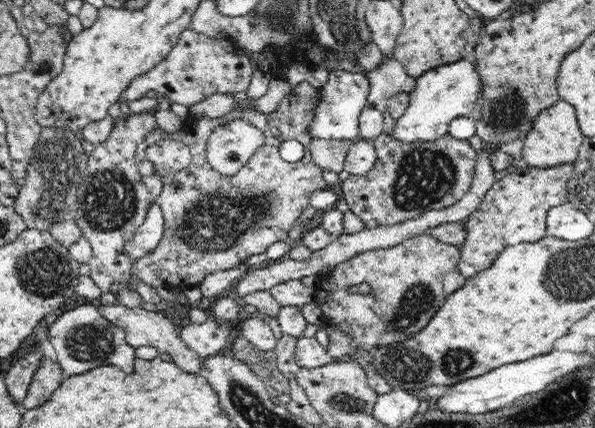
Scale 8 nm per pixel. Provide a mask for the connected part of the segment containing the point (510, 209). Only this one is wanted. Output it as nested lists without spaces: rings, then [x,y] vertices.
[[[563,162],[551,167],[535,167],[522,163],[496,181],[487,192],[481,207],[465,220],[467,237],[461,244],[459,270],[469,277],[491,267],[495,259],[511,245],[541,241],[547,233],[547,215],[550,209],[569,202],[569,180],[577,162]]]

